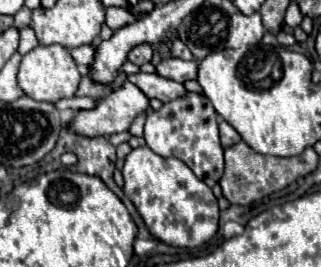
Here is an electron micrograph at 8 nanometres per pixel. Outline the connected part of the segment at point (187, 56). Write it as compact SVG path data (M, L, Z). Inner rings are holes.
M174 40L174 44L172 44L172 56L176 56L176 58L182 58L182 60L192 60L194 56L192 56L192 52L186 48L186 44L182 42L182 40Z

